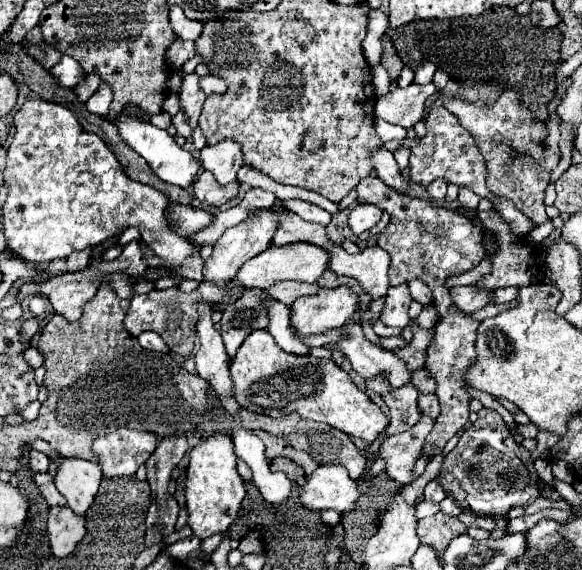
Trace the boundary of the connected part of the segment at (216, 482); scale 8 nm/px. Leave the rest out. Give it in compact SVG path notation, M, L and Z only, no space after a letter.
M216 434L200 442L190 452L190 464L186 470L186 510L188 510L188 526L194 536L208 538L212 534L224 534L232 520L236 518L240 504L246 496L244 482L236 472L236 454L234 442L226 434Z

